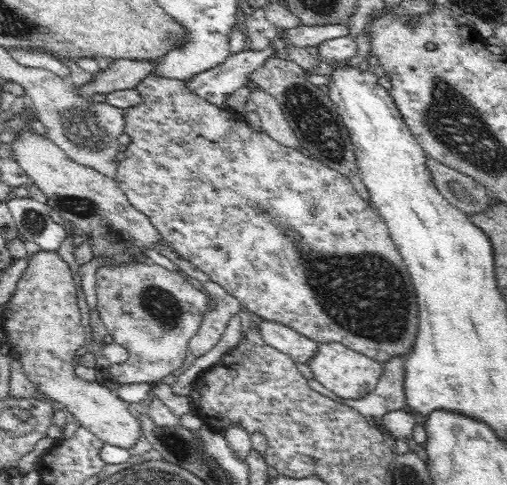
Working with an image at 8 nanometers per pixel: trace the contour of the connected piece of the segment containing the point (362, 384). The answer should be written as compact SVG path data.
M339 342L318 343L318 352L308 360L307 364L313 372L313 378L341 399L362 399L373 392L384 367L382 362L364 356Z

